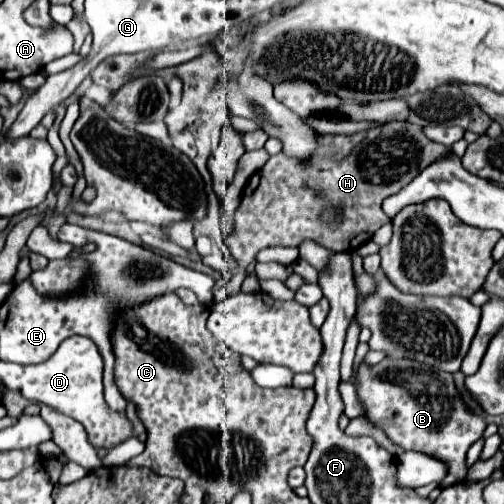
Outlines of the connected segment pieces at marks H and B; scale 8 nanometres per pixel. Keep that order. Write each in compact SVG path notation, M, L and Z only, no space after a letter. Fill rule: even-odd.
M393 121L385 123L379 129L355 133L355 135L323 135L321 137L321 149L317 157L309 163L301 163L295 159L285 157L283 153L273 155L245 185L241 205L235 213L235 229L227 237L227 245L239 265L239 271L225 285L228 295L241 291L241 285L246 277L247 265L251 265L261 249L267 247L297 247L303 239L313 239L319 245L331 249L331 251L347 251L353 253L363 243L371 241L373 233L389 223L389 217L383 213L381 203L385 197L395 195L401 191L417 173L421 173L427 165L447 155L447 147L441 143L429 141L419 125L413 125L409 121ZM325 203L341 205L343 207L343 225L335 227L323 227L319 223L319 213Z
M385 357L377 365L361 361L353 383L363 407L363 417L371 425L379 427L391 443L403 447L405 451L419 451L439 457L439 461L447 465L447 477L443 477L439 489L465 479L469 471L465 463L467 449L483 435L487 421L465 405L451 373L435 371L407 357L399 361Z

